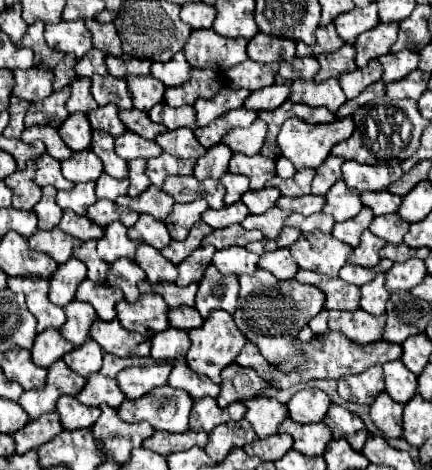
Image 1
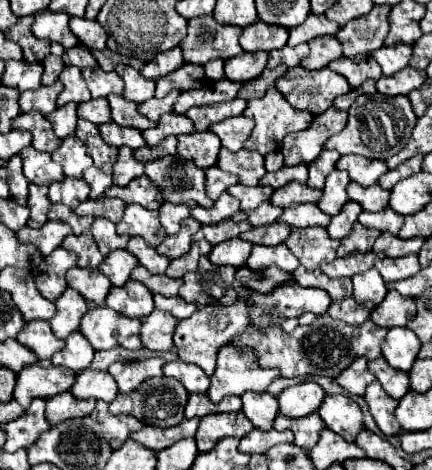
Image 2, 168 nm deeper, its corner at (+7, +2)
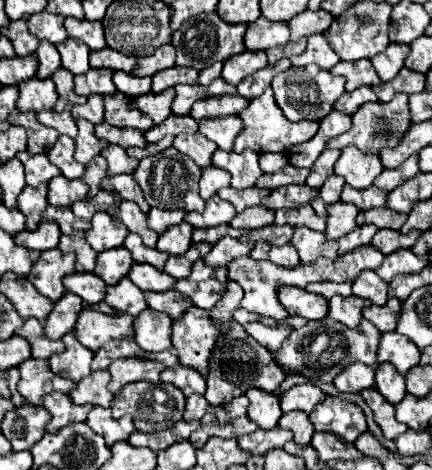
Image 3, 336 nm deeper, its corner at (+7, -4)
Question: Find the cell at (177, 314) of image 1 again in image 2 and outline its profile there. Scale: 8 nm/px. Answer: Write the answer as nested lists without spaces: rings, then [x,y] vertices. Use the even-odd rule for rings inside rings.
[[[154,294],[154,304],[156,304],[158,310],[170,312],[176,320],[184,320],[184,318],[192,316],[192,312],[196,310],[196,306],[192,306],[190,302],[184,302],[180,296],[166,298],[166,296],[160,296],[160,294]]]

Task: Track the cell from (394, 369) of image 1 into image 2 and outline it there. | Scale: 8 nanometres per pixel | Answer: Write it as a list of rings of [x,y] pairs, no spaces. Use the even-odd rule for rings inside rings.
[[[384,358],[370,360],[370,362],[368,362],[368,368],[370,368],[372,374],[378,378],[378,382],[380,382],[382,388],[388,392],[388,396],[392,396],[394,400],[400,400],[400,398],[410,390],[408,374],[402,372],[402,370],[390,368]]]

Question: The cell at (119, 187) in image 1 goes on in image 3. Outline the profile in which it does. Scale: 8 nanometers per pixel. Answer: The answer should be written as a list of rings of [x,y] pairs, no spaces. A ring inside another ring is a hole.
[[[96,156],[96,160],[92,160],[92,164],[86,164],[86,172],[82,176],[82,180],[90,186],[88,196],[96,196],[100,190],[100,180],[106,176],[106,160],[102,156]]]

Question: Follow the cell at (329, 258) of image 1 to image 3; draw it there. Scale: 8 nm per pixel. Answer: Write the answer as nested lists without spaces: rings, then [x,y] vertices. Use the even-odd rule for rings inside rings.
[[[304,226],[294,228],[292,244],[296,246],[302,264],[314,262],[320,256],[326,256],[330,260],[338,258],[338,242],[336,240],[328,240],[324,234],[304,228]]]

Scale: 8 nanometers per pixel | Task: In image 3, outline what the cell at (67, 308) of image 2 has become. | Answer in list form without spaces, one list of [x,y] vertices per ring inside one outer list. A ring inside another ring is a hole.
[[[64,292],[64,296],[54,304],[52,312],[48,314],[46,322],[44,322],[44,330],[46,330],[46,336],[52,338],[52,340],[58,340],[62,338],[66,332],[74,330],[74,324],[78,320],[78,314],[82,310],[82,300],[80,296],[72,294],[72,292]]]

